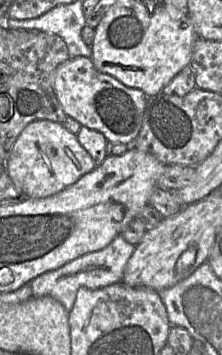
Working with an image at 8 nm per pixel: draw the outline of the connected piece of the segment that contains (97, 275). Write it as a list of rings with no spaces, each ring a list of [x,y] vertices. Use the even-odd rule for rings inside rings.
[[[117,235],[104,249],[82,255],[58,269],[47,271],[31,280],[32,296],[51,296],[69,312],[80,288],[95,290],[122,282],[125,266],[134,250],[133,244],[128,243],[122,235]]]

